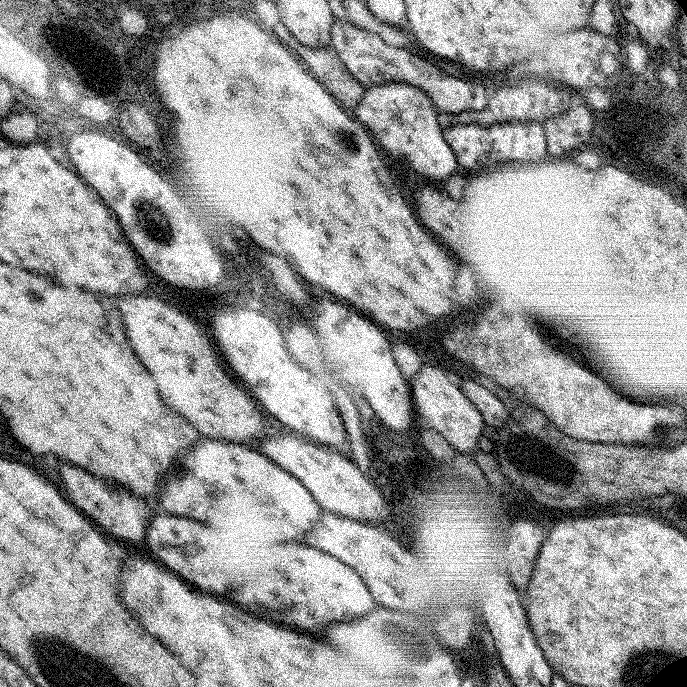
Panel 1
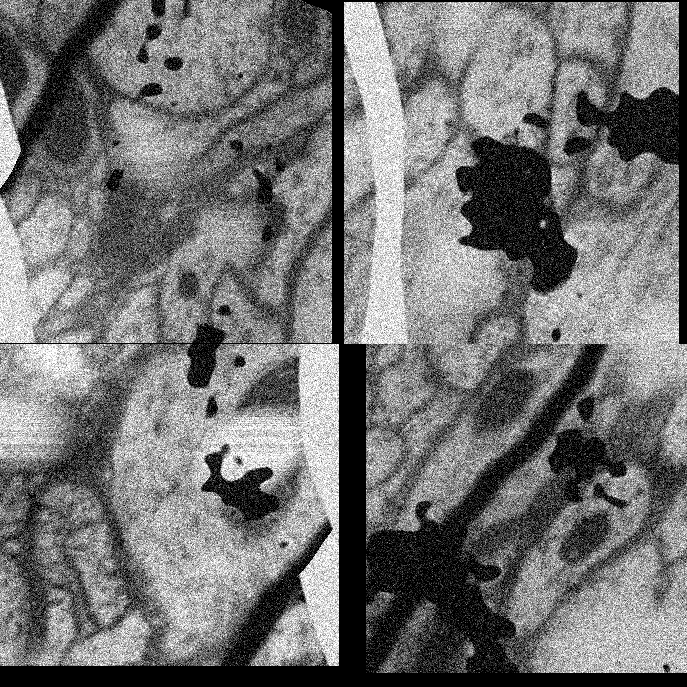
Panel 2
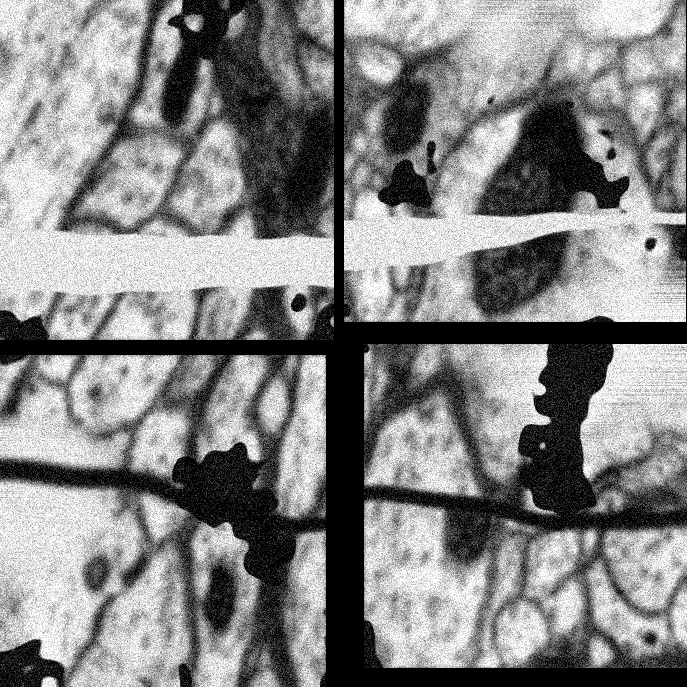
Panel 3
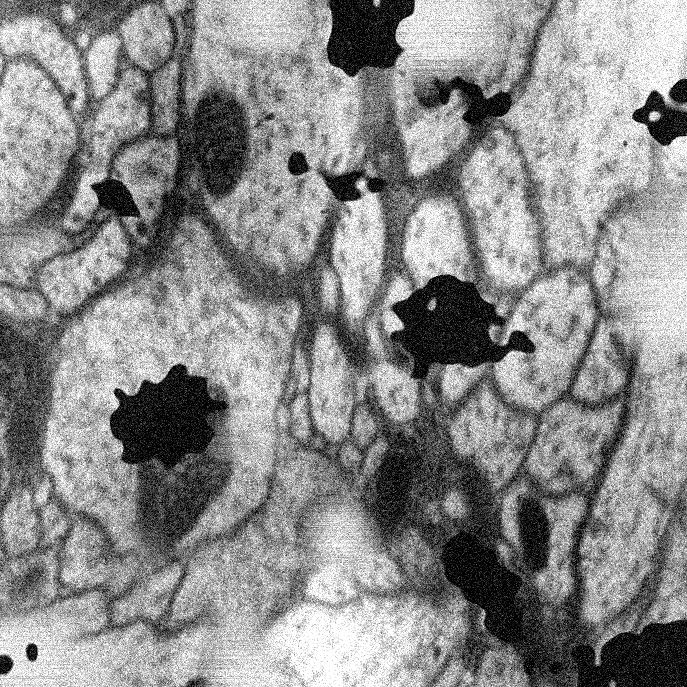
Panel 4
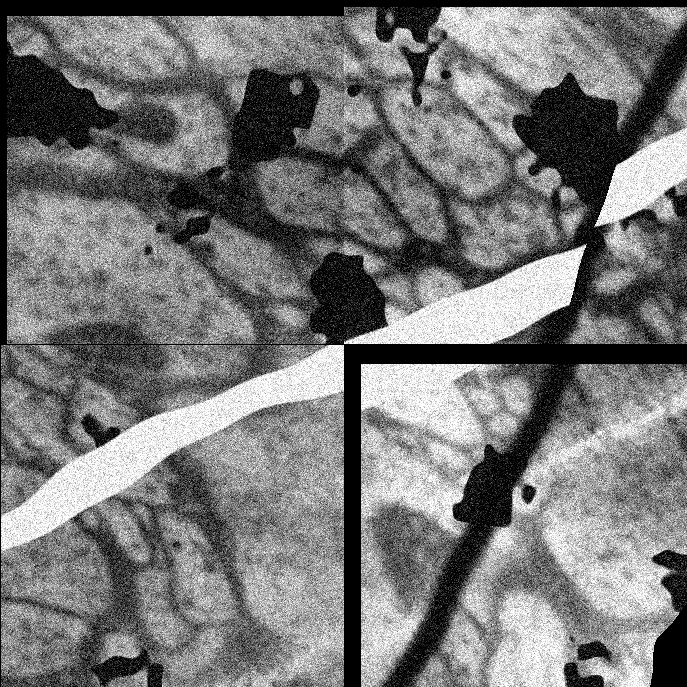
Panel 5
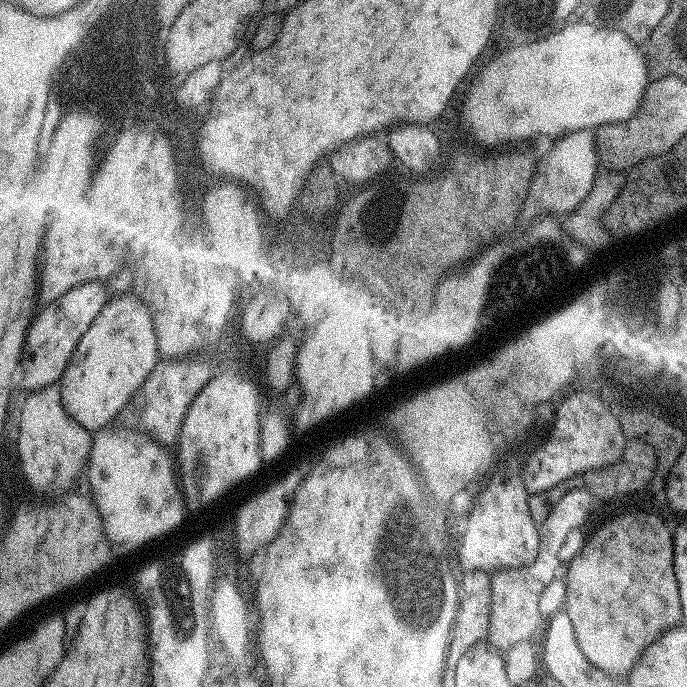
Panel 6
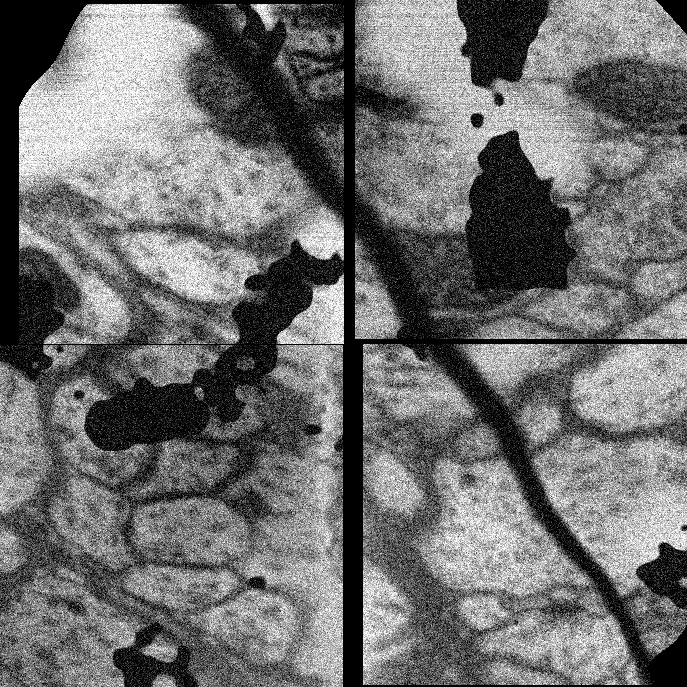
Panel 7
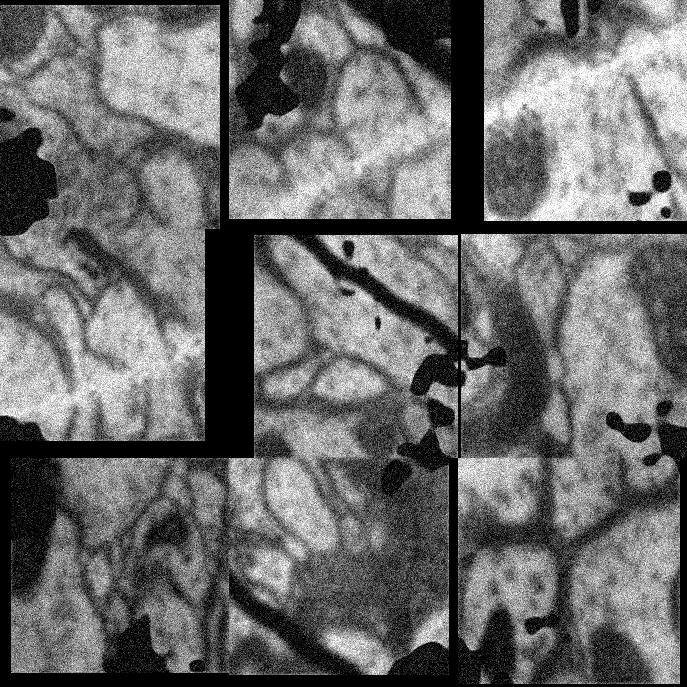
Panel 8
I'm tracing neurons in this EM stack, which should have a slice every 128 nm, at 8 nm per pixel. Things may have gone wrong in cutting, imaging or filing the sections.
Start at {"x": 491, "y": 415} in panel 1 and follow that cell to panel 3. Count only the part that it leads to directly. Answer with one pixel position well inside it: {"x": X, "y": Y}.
{"x": 402, "y": 210}

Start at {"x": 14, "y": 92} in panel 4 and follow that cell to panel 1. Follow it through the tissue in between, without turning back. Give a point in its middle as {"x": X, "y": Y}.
{"x": 471, "y": 14}

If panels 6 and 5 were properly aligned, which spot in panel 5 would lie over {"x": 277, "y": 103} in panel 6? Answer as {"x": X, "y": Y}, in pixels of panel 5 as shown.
{"x": 633, "y": 376}

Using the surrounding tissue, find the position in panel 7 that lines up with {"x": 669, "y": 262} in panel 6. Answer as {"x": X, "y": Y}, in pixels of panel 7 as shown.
{"x": 590, "y": 106}

